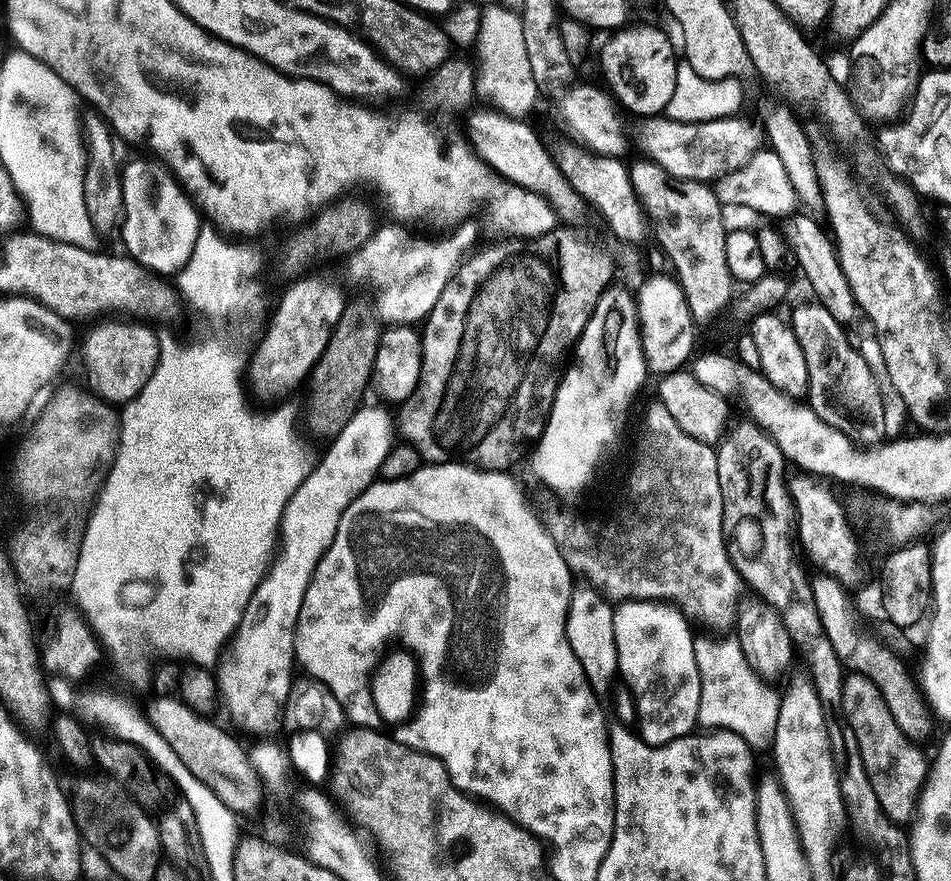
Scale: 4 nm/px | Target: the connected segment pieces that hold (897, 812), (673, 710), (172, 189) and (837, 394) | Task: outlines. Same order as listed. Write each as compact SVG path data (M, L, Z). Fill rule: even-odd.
M862 673L845 675L842 710L846 722L850 722L850 730L854 730L854 738L858 738L858 754L862 754L870 786L874 788L874 794L878 794L882 810L893 824L907 825L913 819L917 799L928 776L929 757L920 753L921 745L917 741L902 734L898 722L894 722L894 714L890 714L890 706L886 706L886 698L882 698L878 686Z
M626 600L615 605L614 642L618 650L618 676L622 681L623 687L632 691L632 697L636 703L638 735L647 744L669 744L678 738L689 735L695 729L692 727L697 727L700 718L700 695L702 694L702 686L698 678L698 662L694 658L694 632L688 629L688 623L690 623L689 617L677 605L671 602L661 602L658 600Z
M155 158L148 160L132 160L123 165L124 177L124 215L122 217L122 232L124 228L124 248L131 259L135 260L149 273L169 272L175 274L184 267L194 250L194 242L198 238L202 225L202 216L191 196L180 186L180 181Z
M818 302L800 304L790 315L794 338L806 354L809 408L830 426L842 430L853 442L871 446L885 439L884 402L880 398L880 384L868 365L868 360L848 341L845 325L840 324L826 306Z

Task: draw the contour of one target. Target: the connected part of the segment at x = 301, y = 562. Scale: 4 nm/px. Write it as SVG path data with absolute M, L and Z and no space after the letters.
M357 408L350 422L346 422L346 426L342 426L342 430L331 437L329 444L332 445L325 450L324 457L321 460L319 457L313 463L312 473L292 495L284 517L280 520L277 556L246 606L240 625L236 628L236 635L230 642L232 653L219 665L218 692L222 697L223 707L224 704L228 707L234 723L241 724L252 732L268 732L275 724L281 723L284 706L294 681L292 668L294 669L296 664L296 623L302 610L302 598L312 581L316 563L322 558L330 542L334 542L334 534L346 506L350 506L350 502L358 498L362 490L376 483L382 462L386 462L386 454L390 454L392 445L397 443L397 440L398 428L394 423L393 413L391 416L384 408Z

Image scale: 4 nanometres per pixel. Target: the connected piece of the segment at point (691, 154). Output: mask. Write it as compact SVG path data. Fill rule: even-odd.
M657 114L641 123L644 125L640 128L640 146L645 157L676 178L716 182L728 172L738 171L762 148L761 129L748 120L740 119L739 115L734 115L699 124L678 122Z

